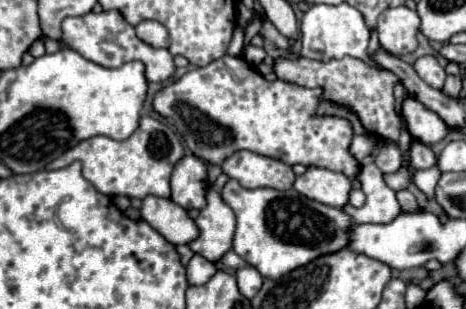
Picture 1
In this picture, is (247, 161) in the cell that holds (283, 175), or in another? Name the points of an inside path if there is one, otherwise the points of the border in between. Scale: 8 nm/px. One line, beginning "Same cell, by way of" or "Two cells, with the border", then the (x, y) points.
Same cell, by way of (263, 179)

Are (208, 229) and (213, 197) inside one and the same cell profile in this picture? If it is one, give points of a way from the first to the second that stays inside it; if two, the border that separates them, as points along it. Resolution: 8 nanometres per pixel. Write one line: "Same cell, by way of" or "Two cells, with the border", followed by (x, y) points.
Same cell, by way of (213, 231)

